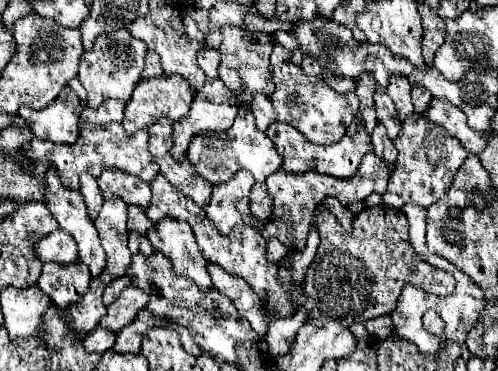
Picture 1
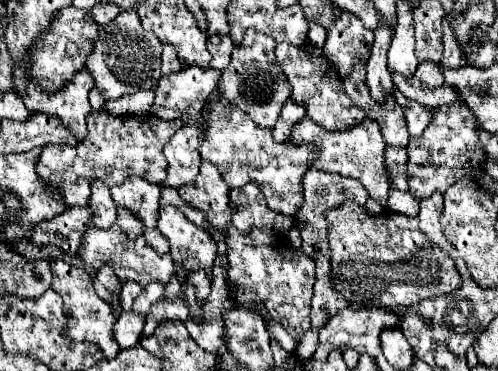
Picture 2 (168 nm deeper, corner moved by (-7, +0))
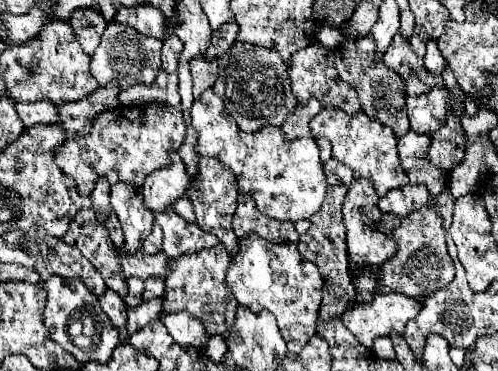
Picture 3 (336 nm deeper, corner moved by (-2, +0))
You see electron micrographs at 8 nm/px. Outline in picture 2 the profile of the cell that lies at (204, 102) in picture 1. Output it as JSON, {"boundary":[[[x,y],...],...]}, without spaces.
{"boundary":[[[192,121],[188,125],[182,125],[174,137],[166,143],[164,155],[168,161],[168,179],[164,185],[180,187],[186,183],[192,183],[198,175],[200,167],[200,143],[204,139],[204,123]]]}

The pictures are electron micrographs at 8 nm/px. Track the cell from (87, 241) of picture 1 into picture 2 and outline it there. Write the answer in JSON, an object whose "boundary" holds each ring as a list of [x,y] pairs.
{"boundary":[[[104,263],[96,271],[96,275],[94,275],[94,289],[104,301],[108,301],[108,295],[112,295],[112,291],[120,293],[120,279],[116,277],[116,273],[112,269],[112,263]]]}

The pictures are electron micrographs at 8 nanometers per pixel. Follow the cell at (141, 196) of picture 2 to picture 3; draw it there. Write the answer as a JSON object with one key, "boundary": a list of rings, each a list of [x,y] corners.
{"boundary":[[[115,183],[111,187],[111,205],[119,217],[125,235],[125,251],[139,251],[153,227],[153,215],[151,211],[147,211],[147,207],[143,207],[141,187],[131,187],[129,183]]]}

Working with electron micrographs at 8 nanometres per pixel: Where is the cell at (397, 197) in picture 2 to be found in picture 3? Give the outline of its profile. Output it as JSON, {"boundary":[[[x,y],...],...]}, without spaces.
{"boundary":[[[409,183],[405,187],[387,191],[387,195],[379,199],[379,209],[383,213],[393,213],[393,215],[409,215],[411,211],[417,211],[419,207],[427,205],[429,199],[431,195],[425,185]]]}

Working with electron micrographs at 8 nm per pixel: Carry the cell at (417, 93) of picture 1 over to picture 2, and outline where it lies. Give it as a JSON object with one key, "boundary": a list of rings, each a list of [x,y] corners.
{"boundary":[[[420,63],[420,67],[416,69],[416,77],[432,89],[444,85],[444,77],[440,75],[440,65],[436,63]]]}

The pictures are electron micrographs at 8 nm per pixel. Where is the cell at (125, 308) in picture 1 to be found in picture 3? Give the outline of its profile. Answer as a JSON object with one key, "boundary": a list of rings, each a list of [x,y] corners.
{"boundary":[[[151,277],[145,281],[145,293],[143,293],[143,301],[147,299],[155,299],[161,297],[165,293],[165,277]]]}

